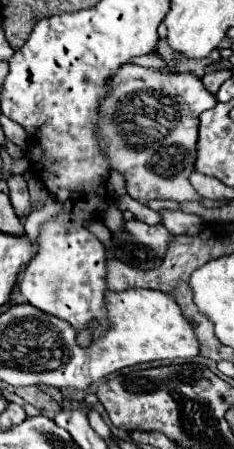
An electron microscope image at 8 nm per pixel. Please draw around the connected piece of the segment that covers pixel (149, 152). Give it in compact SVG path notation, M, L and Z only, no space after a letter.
M123 64L109 78L109 88L109 94L99 104L99 128L95 136L103 156L109 158L111 168L123 174L127 182L127 194L143 204L153 198L177 202L201 200L189 182L197 150L197 122L201 112L217 104L217 98L207 92L203 82L193 74L169 74L133 64Z

